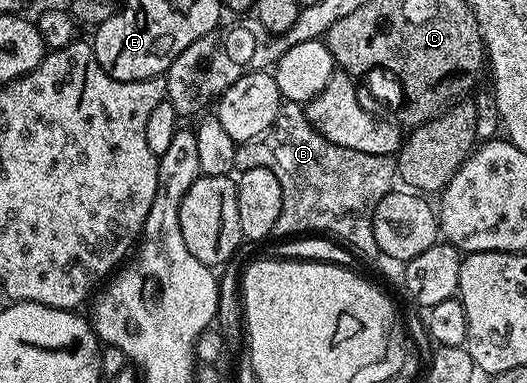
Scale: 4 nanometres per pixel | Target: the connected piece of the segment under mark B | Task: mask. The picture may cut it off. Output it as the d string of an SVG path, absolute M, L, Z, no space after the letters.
M297 103L282 104L273 126L255 141L242 141L235 151L235 166L244 171L264 167L279 179L283 207L275 219L272 236L293 237L296 233L330 233L358 249L365 257L378 256L373 234L373 212L379 201L369 197L369 173L357 177L357 157L363 151L351 151L331 143L307 119Z

